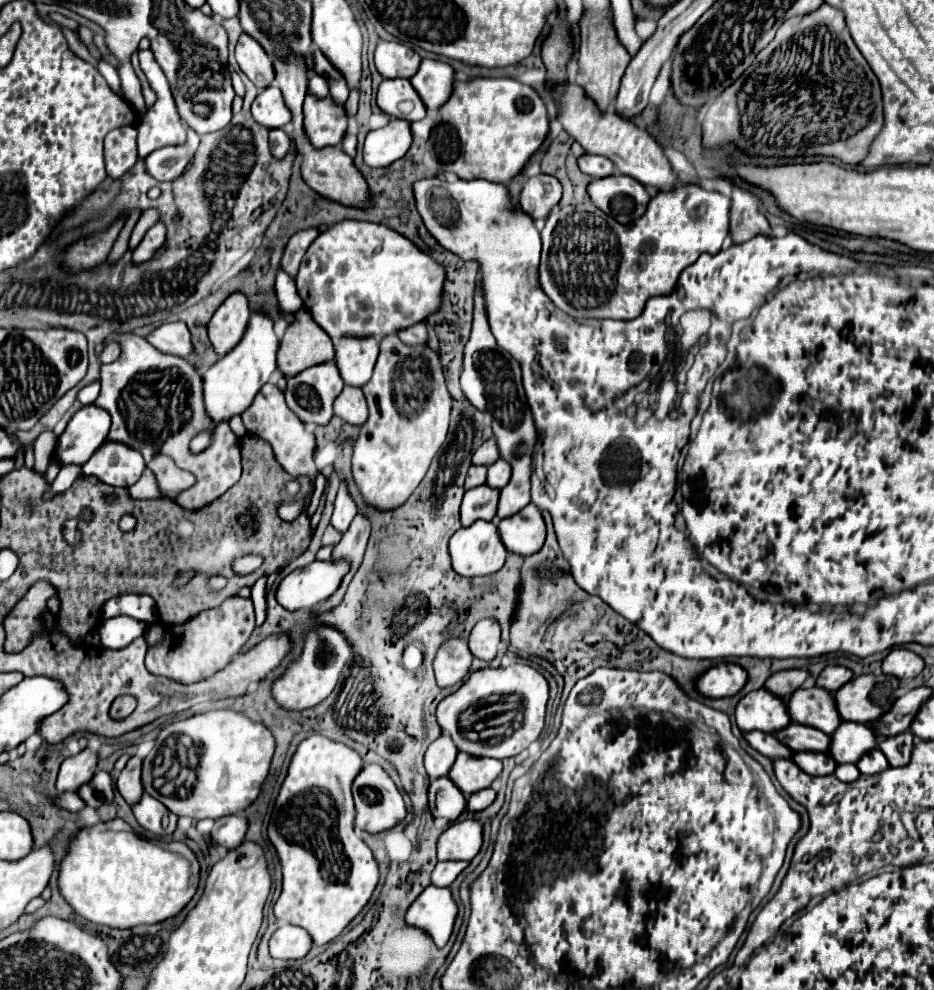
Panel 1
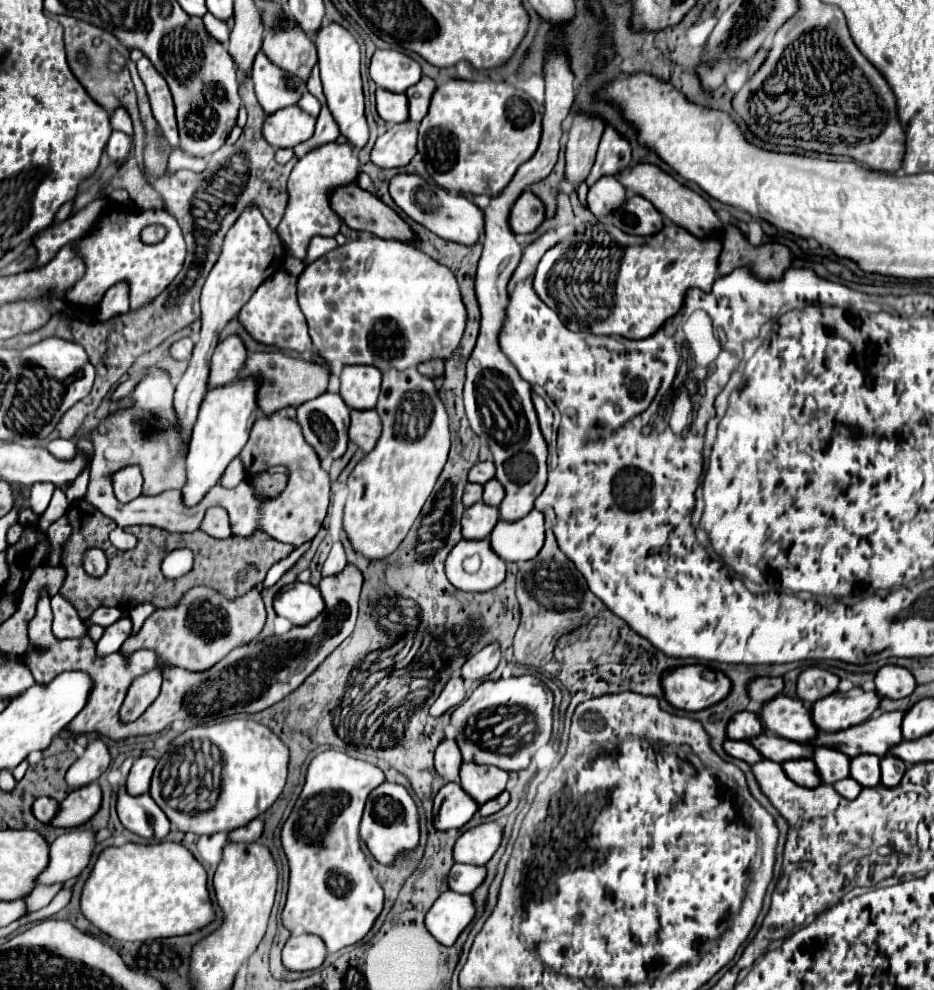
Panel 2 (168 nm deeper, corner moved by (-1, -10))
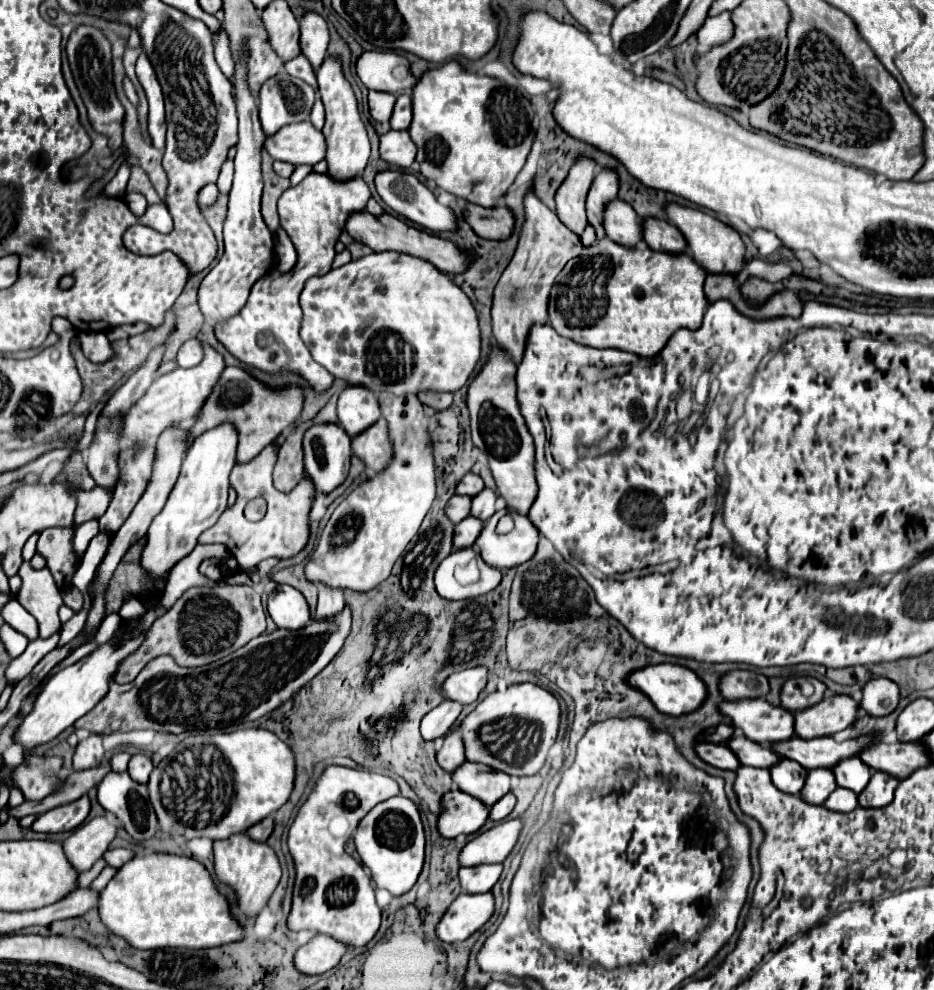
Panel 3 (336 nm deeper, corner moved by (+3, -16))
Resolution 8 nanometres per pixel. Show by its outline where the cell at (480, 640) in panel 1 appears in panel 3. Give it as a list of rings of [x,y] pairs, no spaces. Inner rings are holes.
[[[476,666],[448,676],[442,688],[450,700],[456,700],[460,704],[470,704],[484,690],[486,680],[488,680],[488,668]]]

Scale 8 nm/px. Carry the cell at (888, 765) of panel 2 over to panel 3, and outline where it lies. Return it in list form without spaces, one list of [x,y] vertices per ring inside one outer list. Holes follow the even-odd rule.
[[[872,772],[870,784],[864,788],[864,792],[858,796],[858,804],[864,808],[880,808],[892,802],[894,788],[898,786],[898,778],[886,772]]]

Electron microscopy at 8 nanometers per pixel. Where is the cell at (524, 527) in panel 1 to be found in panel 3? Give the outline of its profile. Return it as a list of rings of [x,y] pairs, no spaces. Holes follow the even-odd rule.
[[[496,512],[486,524],[482,534],[476,540],[480,548],[480,556],[488,566],[498,570],[514,568],[528,562],[536,554],[536,546],[540,540],[538,528],[528,520],[528,516],[520,516],[510,512],[514,518],[514,530],[508,534],[498,534],[496,524],[502,518],[502,512]]]

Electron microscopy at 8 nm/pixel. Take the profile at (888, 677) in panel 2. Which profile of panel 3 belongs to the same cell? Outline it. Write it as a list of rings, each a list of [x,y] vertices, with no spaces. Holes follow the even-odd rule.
[[[872,678],[862,688],[862,702],[860,708],[864,708],[872,716],[884,716],[892,712],[900,702],[900,688],[888,678]]]

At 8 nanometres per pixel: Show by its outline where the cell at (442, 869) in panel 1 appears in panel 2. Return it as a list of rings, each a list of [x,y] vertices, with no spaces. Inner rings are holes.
[[[454,864],[448,874],[448,884],[454,892],[460,894],[472,894],[486,878],[484,866],[472,866],[472,864]]]

